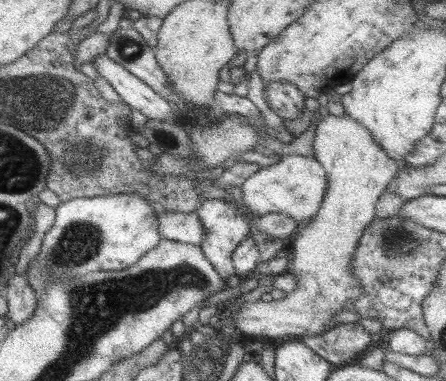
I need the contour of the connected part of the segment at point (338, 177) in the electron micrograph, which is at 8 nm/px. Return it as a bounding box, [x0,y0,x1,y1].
[223,112,400,342]

